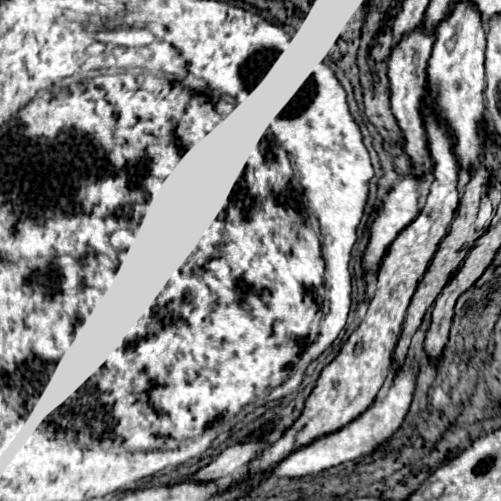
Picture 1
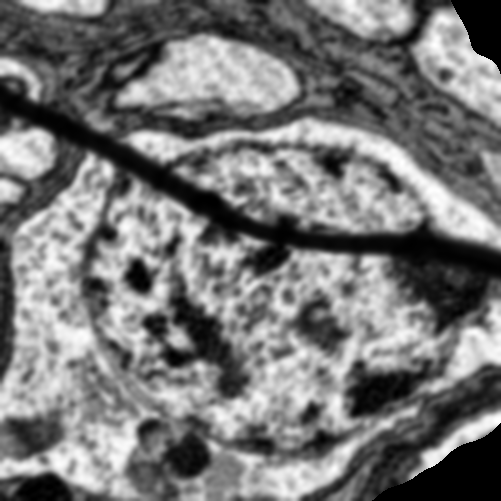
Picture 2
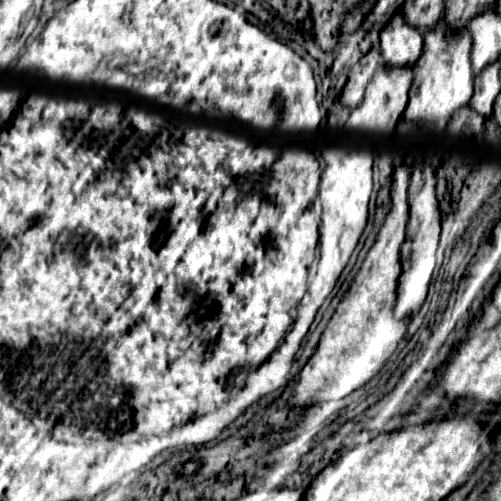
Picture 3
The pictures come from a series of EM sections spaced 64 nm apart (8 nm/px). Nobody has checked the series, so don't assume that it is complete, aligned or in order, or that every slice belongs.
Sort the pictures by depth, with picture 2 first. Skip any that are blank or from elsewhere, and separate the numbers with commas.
2, 3, 1

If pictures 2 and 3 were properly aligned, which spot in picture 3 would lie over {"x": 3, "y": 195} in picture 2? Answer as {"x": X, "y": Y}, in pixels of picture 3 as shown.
{"x": 349, "y": 91}

